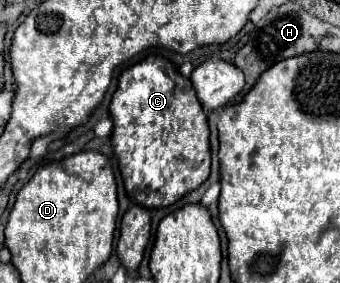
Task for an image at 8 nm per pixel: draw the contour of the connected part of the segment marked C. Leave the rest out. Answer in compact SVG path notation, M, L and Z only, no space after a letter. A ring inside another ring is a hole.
M150 55L150 57L146 57L144 61L136 63L132 69L126 69L126 71L120 75L120 79L118 79L118 89L114 91L114 97L112 97L112 103L110 103L110 117L112 117L112 123L114 123L114 127L112 127L112 149L114 149L114 155L116 155L116 159L118 159L118 169L120 169L122 179L124 179L126 193L128 193L138 205L142 205L142 207L146 207L146 209L168 207L168 205L176 203L178 199L182 199L186 193L198 189L198 187L208 179L208 175L210 175L210 143L208 143L210 131L208 131L206 113L204 113L204 109L200 107L200 101L198 101L198 97L196 97L196 91L194 91L190 79L182 77L182 75L178 73L178 69L176 69L170 61L166 61L164 57L154 57L154 55Z

